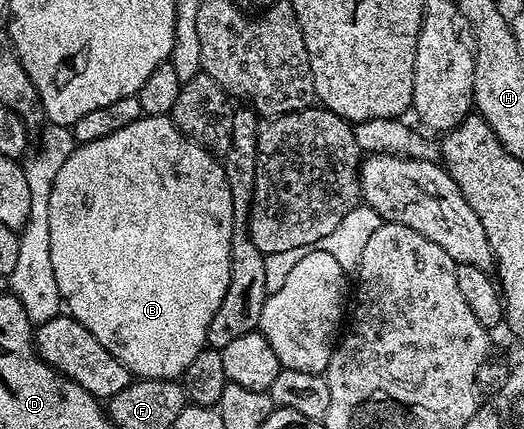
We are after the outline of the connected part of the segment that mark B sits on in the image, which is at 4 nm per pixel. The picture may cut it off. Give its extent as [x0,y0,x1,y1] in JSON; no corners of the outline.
[49,116,233,379]

